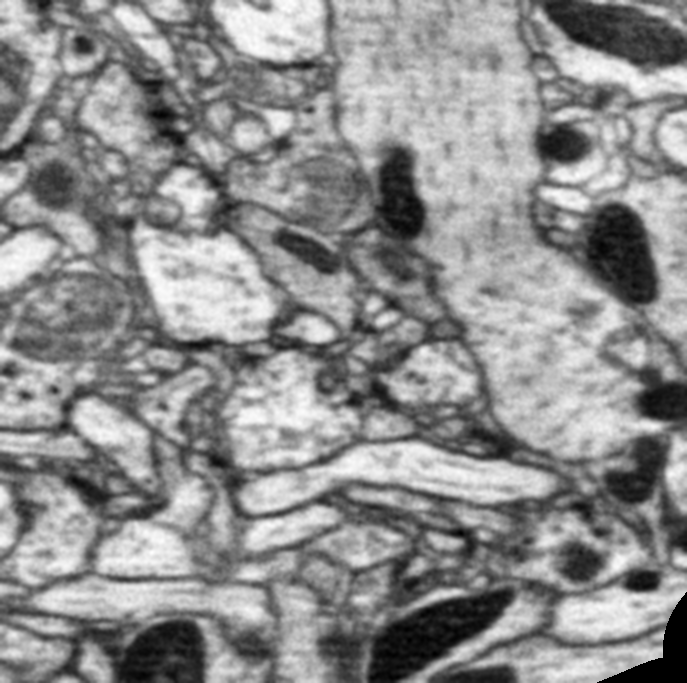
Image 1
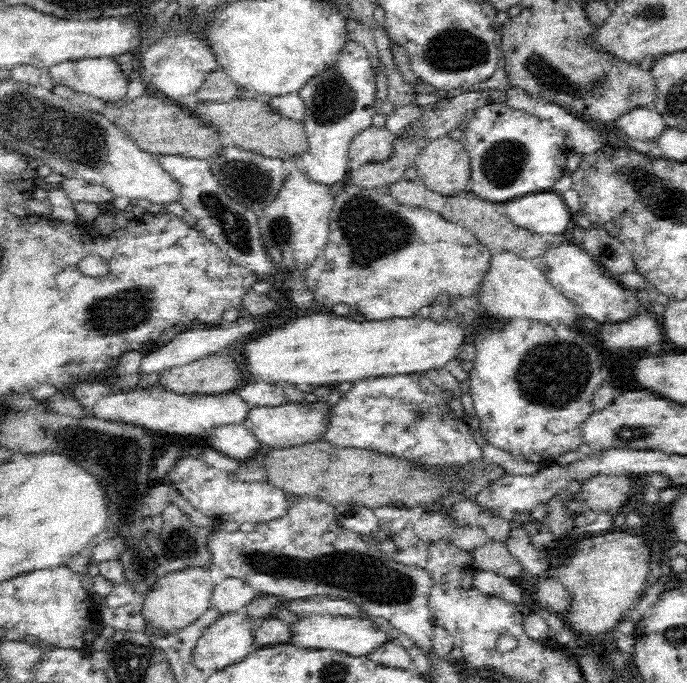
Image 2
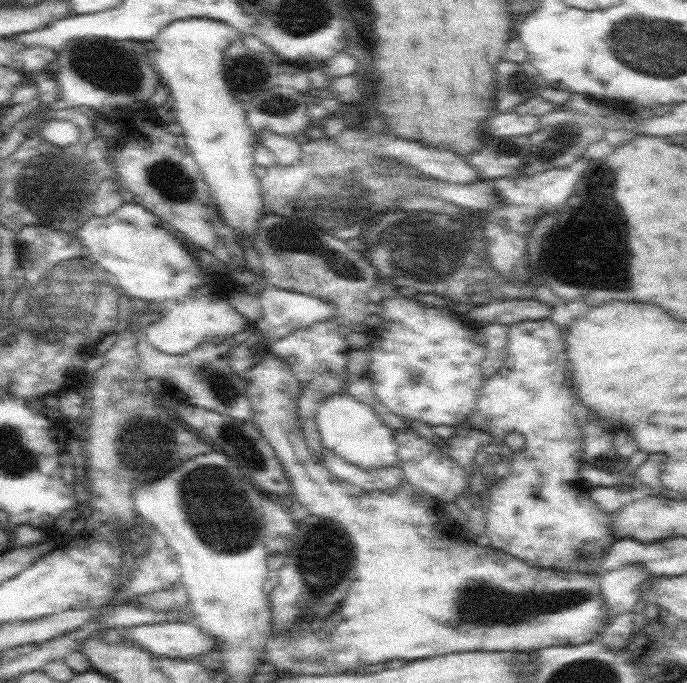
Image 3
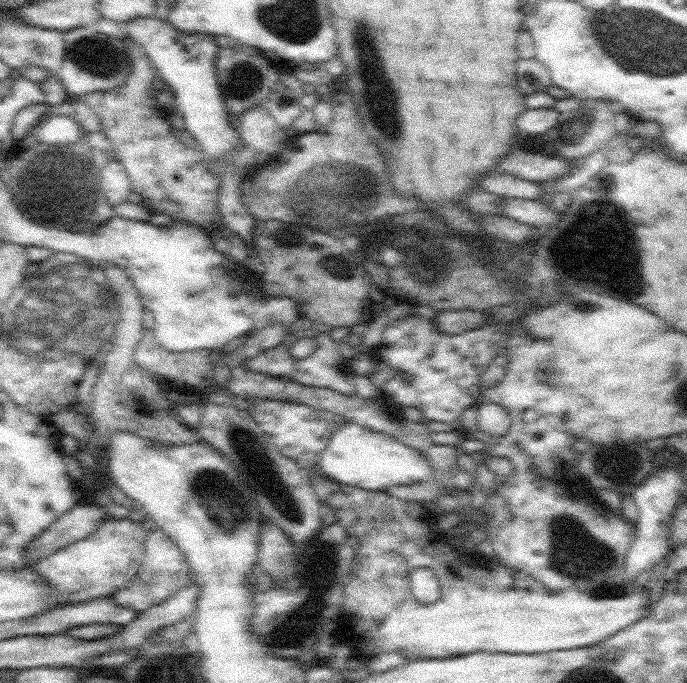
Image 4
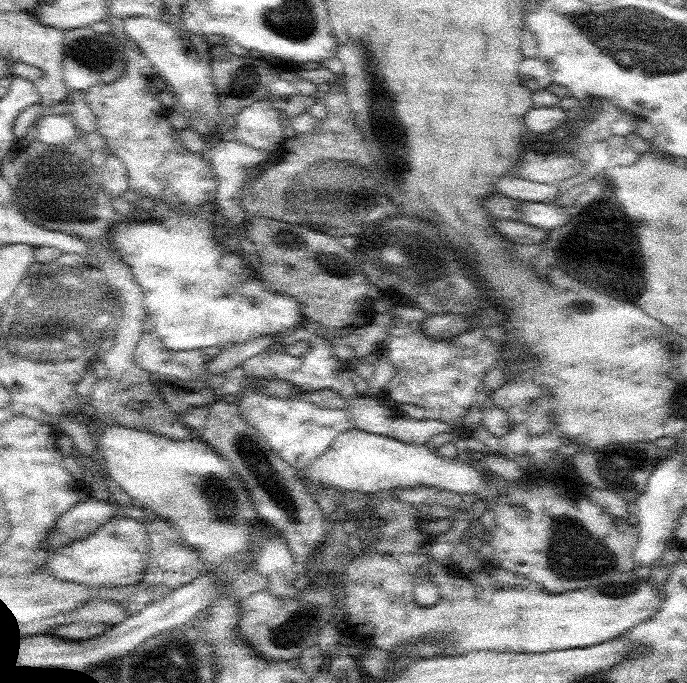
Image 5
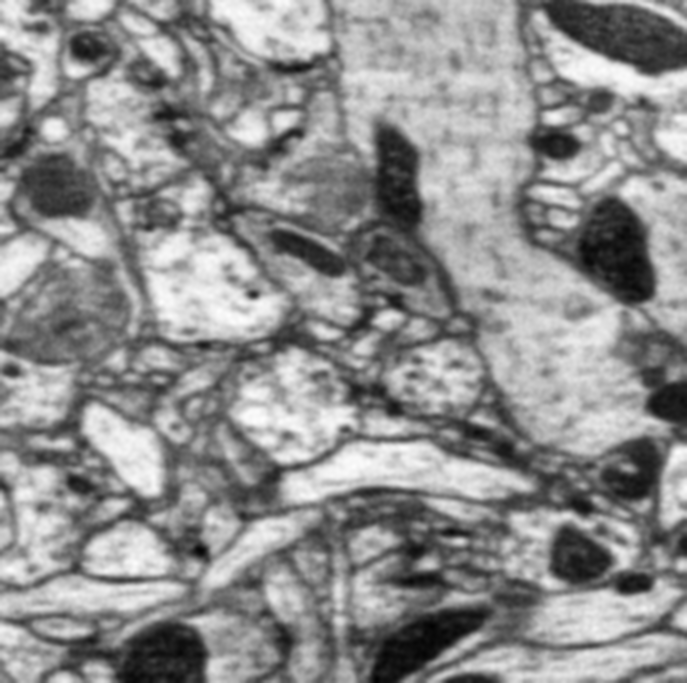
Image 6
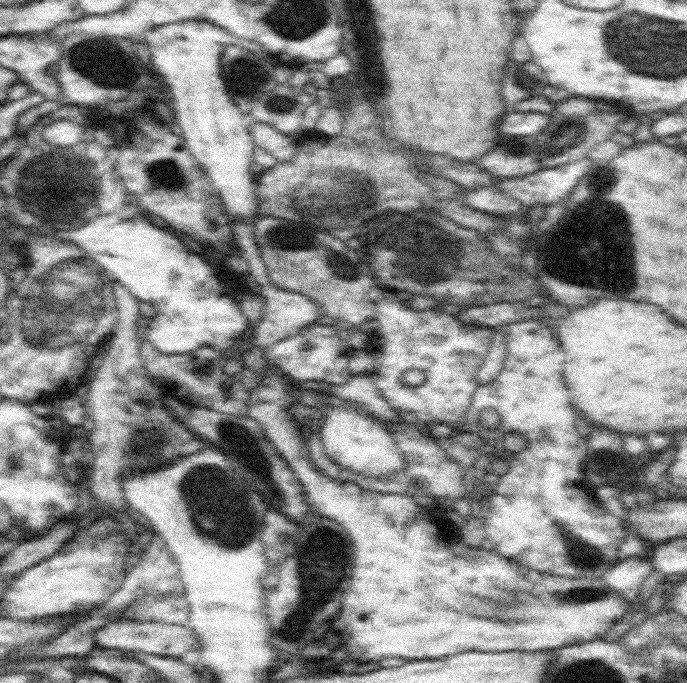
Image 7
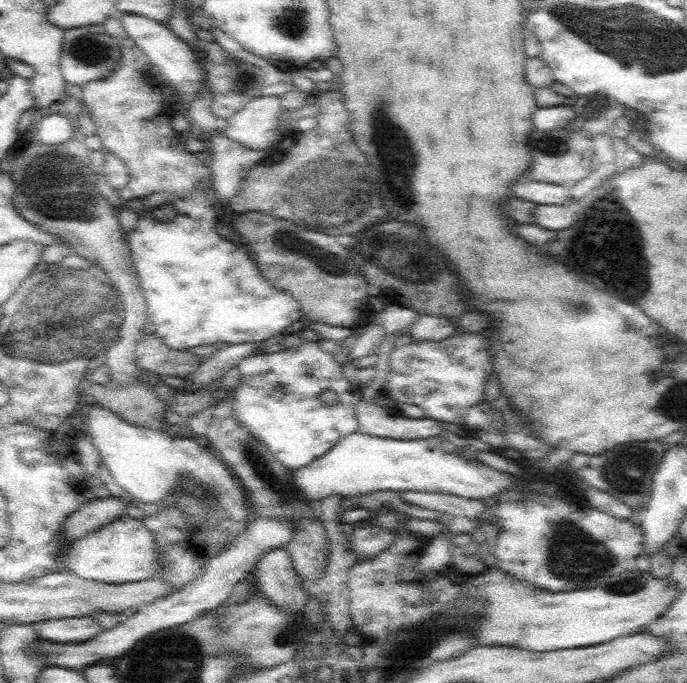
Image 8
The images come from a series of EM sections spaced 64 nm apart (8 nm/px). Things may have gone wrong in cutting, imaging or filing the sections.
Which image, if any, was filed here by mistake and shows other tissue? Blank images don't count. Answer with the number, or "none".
2

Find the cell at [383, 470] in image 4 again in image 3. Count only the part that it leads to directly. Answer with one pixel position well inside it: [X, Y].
[351, 428]

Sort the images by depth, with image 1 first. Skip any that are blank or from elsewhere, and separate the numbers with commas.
1, 6, 8, 5, 4, 7, 3

